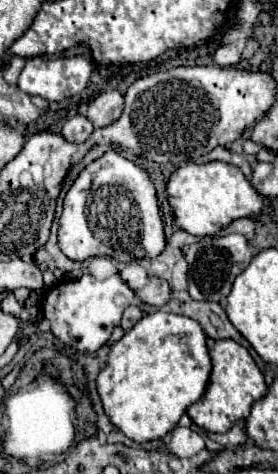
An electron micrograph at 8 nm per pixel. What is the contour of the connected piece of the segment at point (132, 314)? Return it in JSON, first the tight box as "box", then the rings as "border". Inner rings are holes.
{"box":[122,306,144,332],"border":[[[128,306],[126,310],[124,310],[124,314],[122,314],[122,328],[124,328],[124,332],[128,332],[130,328],[134,328],[134,324],[140,320],[144,316],[144,312],[138,308],[138,306]]]}

